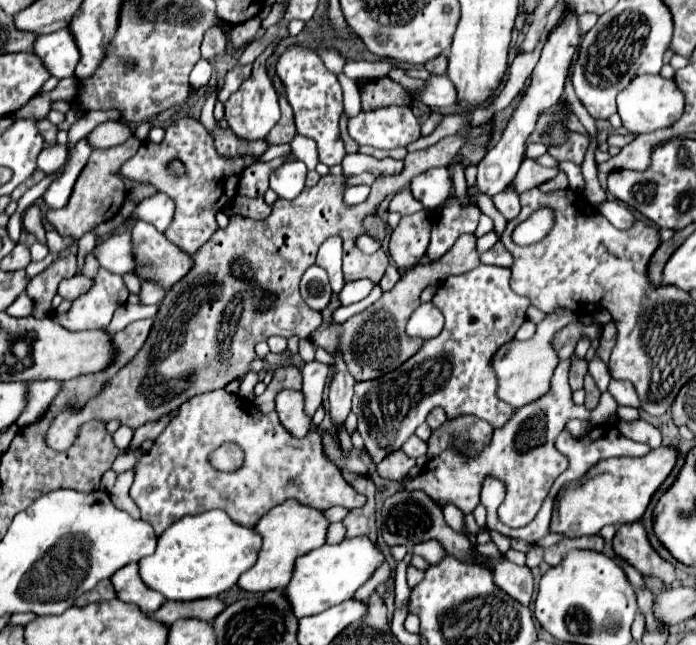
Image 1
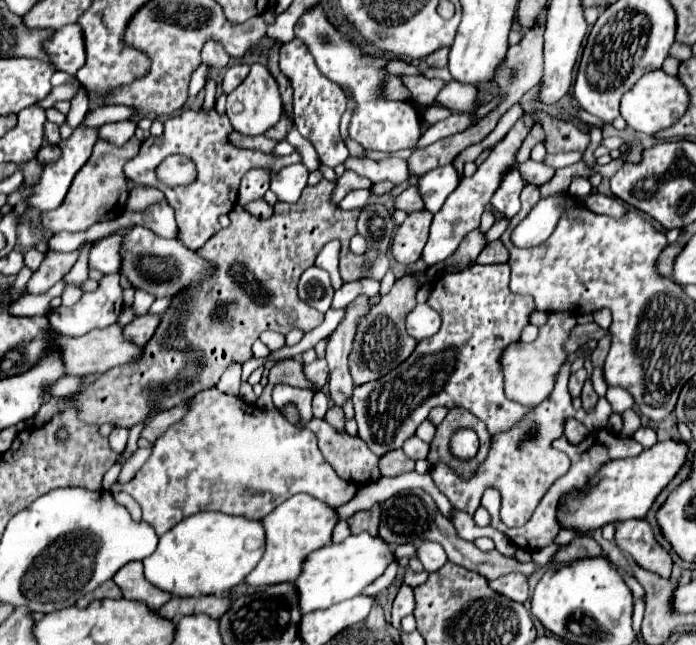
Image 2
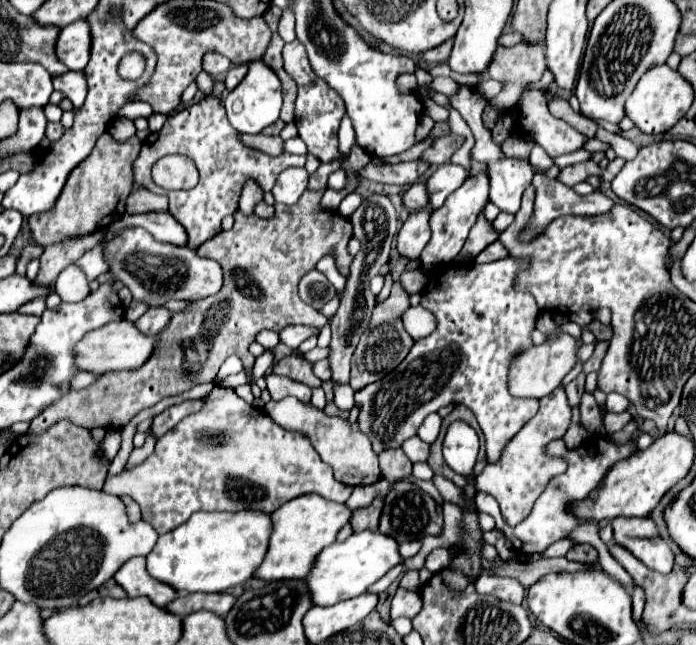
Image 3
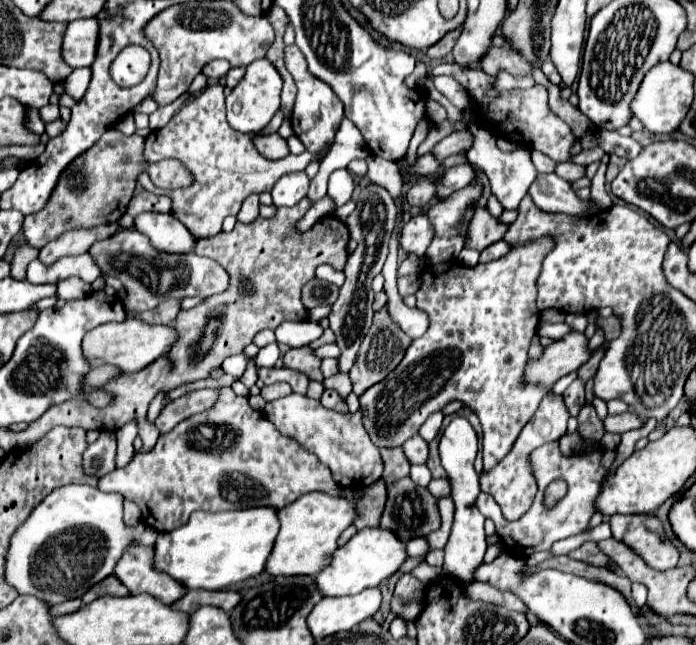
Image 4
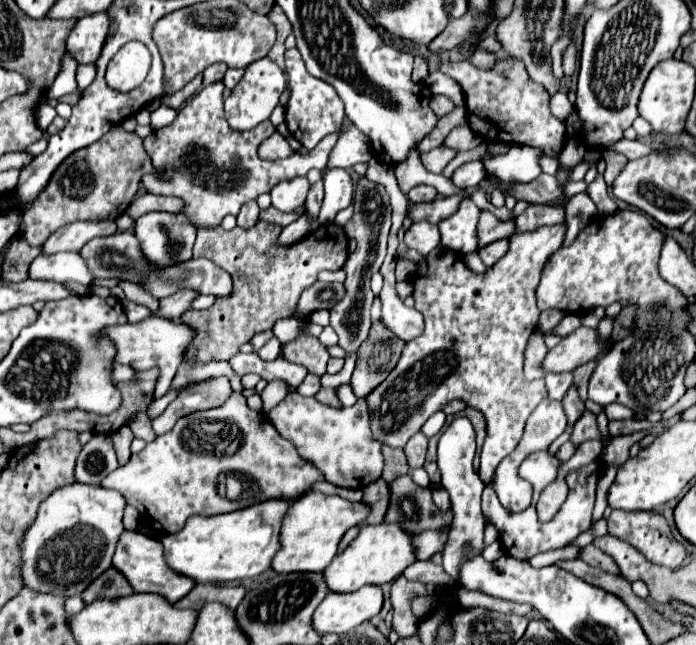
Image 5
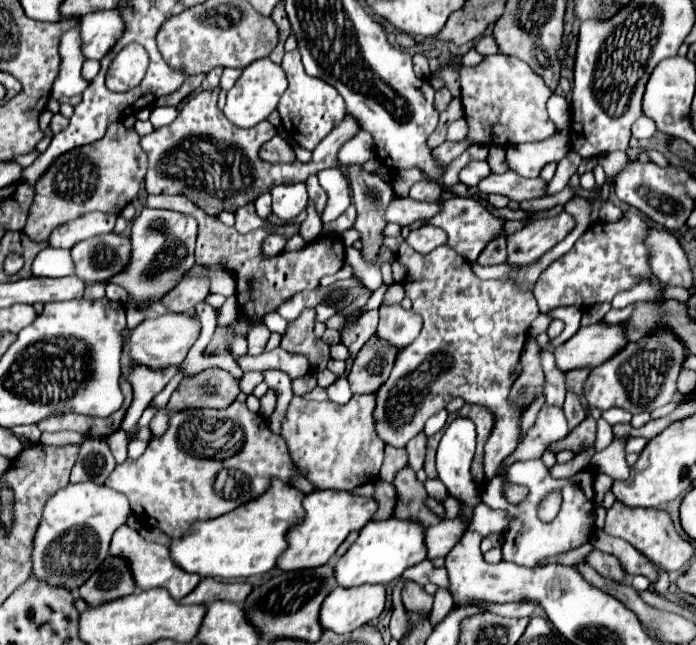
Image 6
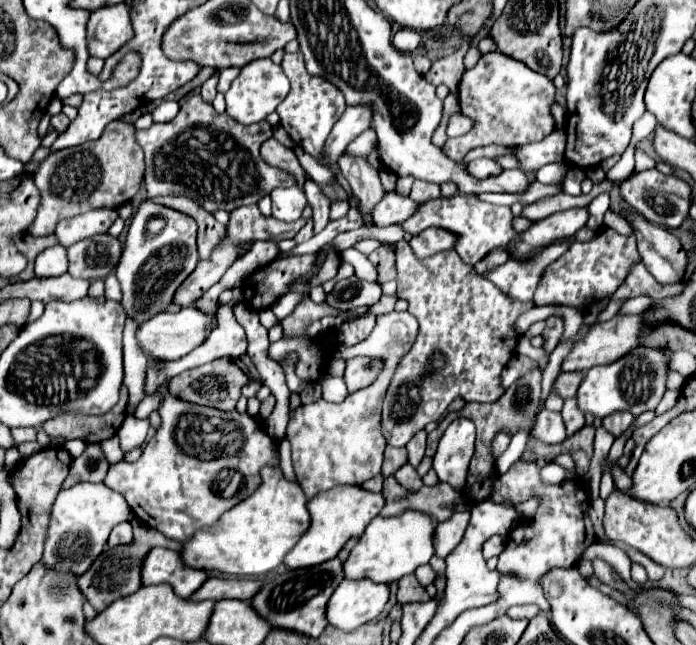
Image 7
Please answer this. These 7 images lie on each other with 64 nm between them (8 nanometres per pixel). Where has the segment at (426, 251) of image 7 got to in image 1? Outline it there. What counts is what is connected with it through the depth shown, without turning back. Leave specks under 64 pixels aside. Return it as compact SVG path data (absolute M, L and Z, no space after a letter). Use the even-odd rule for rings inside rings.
M426 210L402 216L388 242L388 252L398 268L412 268L420 262L430 244L430 226L432 222Z

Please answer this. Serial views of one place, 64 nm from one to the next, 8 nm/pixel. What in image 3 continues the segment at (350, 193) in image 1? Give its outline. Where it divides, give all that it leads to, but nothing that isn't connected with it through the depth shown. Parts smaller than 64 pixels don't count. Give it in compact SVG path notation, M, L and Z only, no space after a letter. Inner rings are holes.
M352 192L352 194L348 194L348 196L340 202L338 212L340 212L342 216L350 216L360 204L362 204L362 196L360 196L358 192Z

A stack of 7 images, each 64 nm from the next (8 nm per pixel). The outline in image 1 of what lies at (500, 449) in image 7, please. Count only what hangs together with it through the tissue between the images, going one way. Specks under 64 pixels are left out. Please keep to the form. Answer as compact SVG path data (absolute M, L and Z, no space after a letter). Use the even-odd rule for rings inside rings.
M480 264L466 274L450 276L440 284L432 300L446 316L444 330L436 338L426 340L422 350L394 372L354 384L352 412L358 416L358 432L374 464L398 450L436 406L444 408L448 420L474 414L494 428L510 420L514 408L496 396L496 376L490 360L502 344L514 338L526 320L530 300L508 290L510 270L498 266Z

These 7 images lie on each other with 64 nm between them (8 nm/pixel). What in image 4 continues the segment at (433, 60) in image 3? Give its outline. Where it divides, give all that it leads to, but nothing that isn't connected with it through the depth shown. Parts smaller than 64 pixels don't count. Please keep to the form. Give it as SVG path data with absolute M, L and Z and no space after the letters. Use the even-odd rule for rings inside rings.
M458 28L458 30L454 30L454 32L448 32L448 34L440 40L440 44L430 46L428 50L424 50L424 54L426 54L430 60L440 60L440 58L448 56L448 54L452 52L452 48L454 48L454 44L456 44L458 36L460 36L460 28Z

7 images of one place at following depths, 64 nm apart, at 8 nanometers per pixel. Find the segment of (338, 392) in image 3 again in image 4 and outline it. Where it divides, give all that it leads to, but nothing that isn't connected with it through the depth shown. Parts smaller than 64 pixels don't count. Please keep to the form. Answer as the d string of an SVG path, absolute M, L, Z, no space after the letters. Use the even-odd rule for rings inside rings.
M338 372L332 377L324 379L322 384L324 388L334 389L340 393L343 401L345 401L348 394L352 392L352 383L349 377L349 372Z

